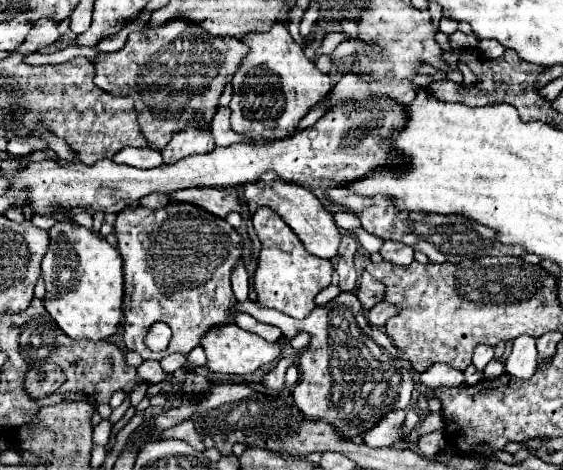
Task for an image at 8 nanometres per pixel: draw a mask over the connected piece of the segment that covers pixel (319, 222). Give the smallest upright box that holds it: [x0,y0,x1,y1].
[244,177,342,261]

